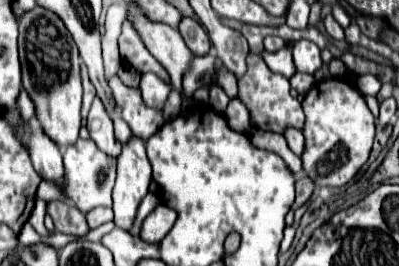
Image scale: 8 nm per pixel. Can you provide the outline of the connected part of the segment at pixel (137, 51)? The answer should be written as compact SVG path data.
M124 21L124 25L122 25L122 35L120 35L118 43L120 43L120 55L122 55L124 63L128 63L138 73L152 71L168 81L168 71L150 55L150 51L142 45L142 39L138 35L128 33L128 21Z

